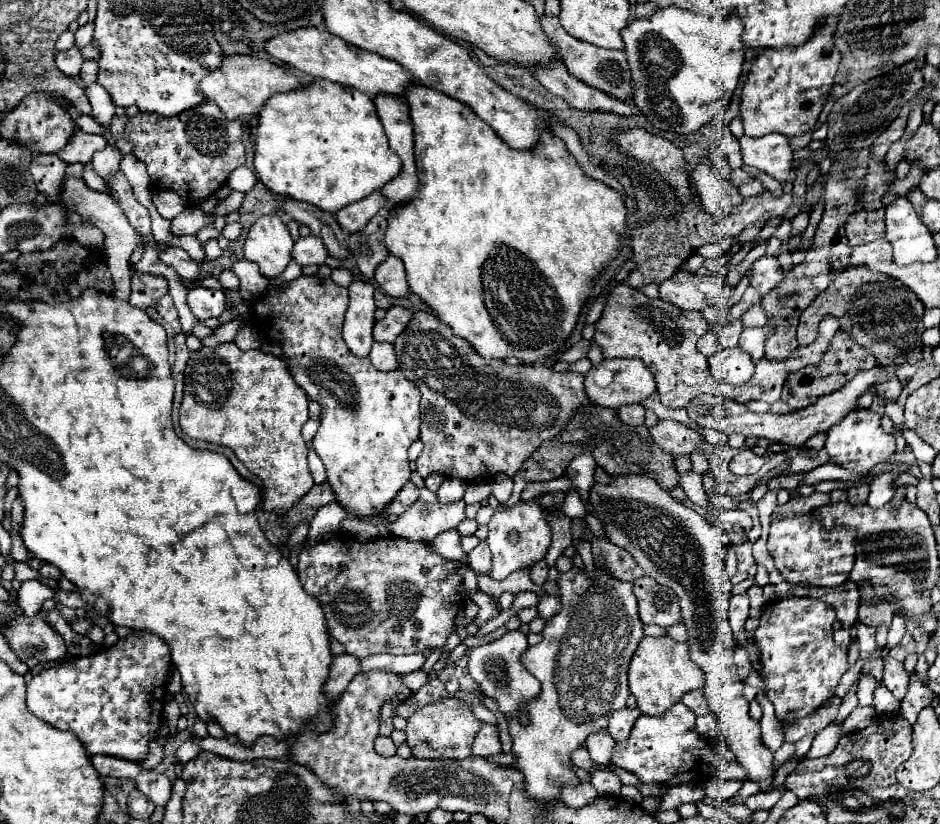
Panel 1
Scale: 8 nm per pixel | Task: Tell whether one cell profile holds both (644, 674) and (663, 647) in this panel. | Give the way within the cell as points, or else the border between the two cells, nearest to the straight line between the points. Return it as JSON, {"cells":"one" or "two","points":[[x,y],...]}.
{"cells":"one","points":[[658,663]]}

